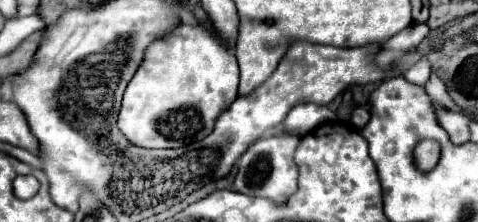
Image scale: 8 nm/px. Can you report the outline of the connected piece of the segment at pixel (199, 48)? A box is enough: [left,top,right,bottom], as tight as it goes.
[117,23,239,149]

